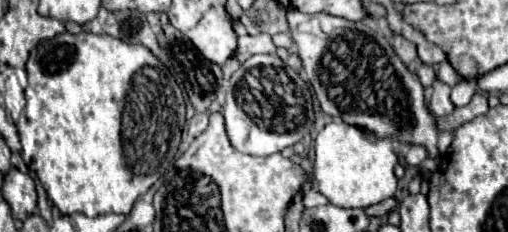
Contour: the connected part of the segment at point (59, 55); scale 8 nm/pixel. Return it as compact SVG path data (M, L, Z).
M63 32L51 40L41 42L35 50L31 50L31 56L27 60L27 74L29 74L29 86L25 88L27 104L25 104L25 110L21 112L21 118L17 120L17 130L19 130L19 138L21 138L21 146L23 146L21 156L23 156L25 164L41 180L43 188L49 194L49 200L65 216L75 214L75 212L81 212L85 216L99 216L99 214L109 214L109 212L129 214L135 200L141 194L145 194L153 182L159 180L161 174L159 174L157 166L163 164L163 158L165 158L165 164L171 162L175 158L179 142L181 142L181 128L185 122L185 102L183 102L183 94L181 94L177 82L173 80L171 72L143 44L129 44L129 42L123 42L123 40L107 36L107 34L93 34L93 32L69 34L69 32Z

